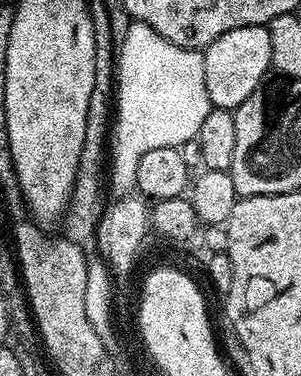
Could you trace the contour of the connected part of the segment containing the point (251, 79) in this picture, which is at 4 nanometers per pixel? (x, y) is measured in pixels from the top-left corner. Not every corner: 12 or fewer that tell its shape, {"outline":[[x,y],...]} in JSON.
{"outline":[[267,26],[203,48],[213,107],[235,112],[272,65]]}

